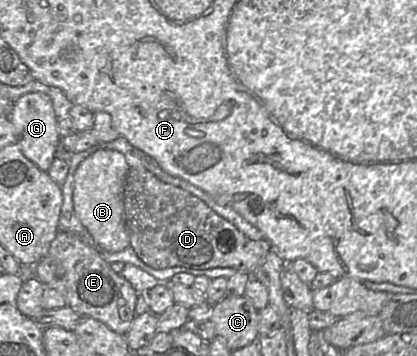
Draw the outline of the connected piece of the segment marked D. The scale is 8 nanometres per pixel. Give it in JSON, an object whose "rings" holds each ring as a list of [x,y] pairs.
{"rings":[[[141,167],[129,169],[124,188],[124,210],[126,226],[130,235],[130,247],[142,262],[154,269],[171,267],[184,267],[190,270],[233,268],[252,275],[265,256],[273,250],[267,240],[249,239],[235,225],[218,215],[199,198],[161,181]]]}

